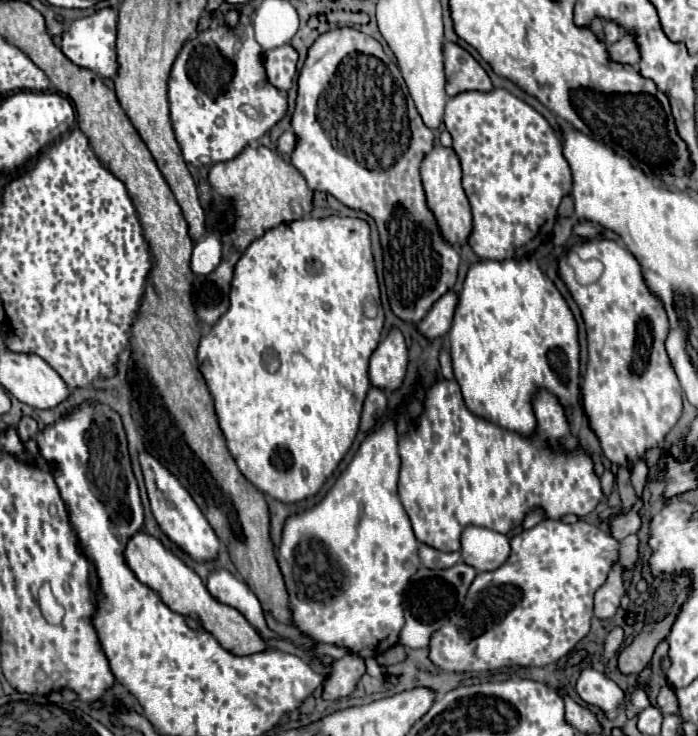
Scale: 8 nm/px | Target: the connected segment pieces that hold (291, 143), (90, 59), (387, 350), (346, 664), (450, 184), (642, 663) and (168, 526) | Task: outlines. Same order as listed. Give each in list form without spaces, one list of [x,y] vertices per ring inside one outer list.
[[[287,130],[287,132],[283,132],[283,134],[279,136],[279,140],[277,140],[277,150],[279,150],[281,154],[289,154],[289,152],[293,152],[293,148],[295,148],[295,134],[293,134],[291,130]]]
[[[107,6],[91,16],[79,18],[71,22],[71,26],[65,30],[63,40],[61,40],[61,50],[63,54],[77,66],[89,68],[95,74],[99,74],[103,80],[105,78],[115,78],[117,76],[117,52],[115,52],[115,38],[117,38],[117,10]]]
[[[391,328],[369,358],[369,380],[383,390],[401,386],[407,368],[407,346],[399,328]]]
[[[347,654],[339,660],[333,660],[331,672],[323,680],[321,692],[323,700],[347,698],[357,688],[357,682],[361,680],[363,674],[365,674],[365,660],[355,654]]]
[[[435,146],[421,164],[421,180],[425,188],[427,206],[437,218],[437,224],[441,228],[441,236],[445,236],[445,242],[459,248],[467,242],[471,230],[473,230],[473,218],[471,218],[471,206],[461,186],[461,164],[453,148]]]
[[[653,624],[649,630],[641,632],[631,646],[627,646],[621,654],[619,654],[619,670],[623,674],[637,674],[641,672],[645,666],[649,666],[651,658],[653,658]]]
[[[141,454],[139,460],[141,460],[143,476],[145,476],[151,510],[153,510],[153,516],[155,516],[161,532],[171,542],[175,542],[183,552],[187,552],[193,560],[197,560],[197,562],[215,560],[219,554],[219,538],[213,532],[213,528],[209,526],[203,512],[199,510],[199,506],[195,504],[195,500],[189,496],[189,492],[179,484],[179,480],[165,466],[161,466],[149,454]]]

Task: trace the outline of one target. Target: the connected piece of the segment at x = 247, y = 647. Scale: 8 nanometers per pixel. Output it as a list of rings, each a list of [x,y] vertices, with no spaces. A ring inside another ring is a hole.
[[[139,532],[135,534],[129,544],[127,544],[127,550],[125,550],[125,556],[127,556],[127,564],[131,566],[131,570],[135,572],[135,576],[147,584],[149,588],[153,588],[161,600],[173,610],[173,612],[179,612],[183,616],[191,616],[195,618],[209,634],[213,634],[217,638],[217,642],[229,650],[231,654],[235,656],[249,656],[249,654],[255,654],[255,652],[263,652],[265,648],[269,648],[265,644],[265,640],[261,638],[261,634],[245,620],[245,616],[227,606],[227,604],[221,604],[217,602],[205,588],[205,584],[201,582],[201,578],[191,570],[187,568],[175,554],[171,554],[169,550],[163,548],[163,544],[149,536],[147,532]]]

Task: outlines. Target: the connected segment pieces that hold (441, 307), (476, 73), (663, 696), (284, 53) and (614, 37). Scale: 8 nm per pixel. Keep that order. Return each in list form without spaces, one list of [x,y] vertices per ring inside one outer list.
[[[453,290],[445,292],[437,304],[427,312],[427,316],[419,322],[419,332],[425,338],[437,338],[449,332],[451,322],[453,322],[453,312],[457,308],[457,294]]]
[[[445,42],[445,74],[447,74],[447,96],[455,96],[465,90],[491,90],[491,78],[481,68],[481,64],[459,44]]]
[[[663,686],[659,696],[659,708],[663,714],[679,714],[679,704],[677,704],[677,696],[675,696],[675,688],[673,686]]]
[[[281,46],[263,52],[263,66],[269,84],[277,90],[289,90],[297,74],[297,52],[291,46]]]
[[[605,20],[605,40],[607,40],[609,44],[615,44],[615,42],[621,38],[621,34],[623,34],[623,30],[621,30],[621,26],[619,26],[617,22]]]

